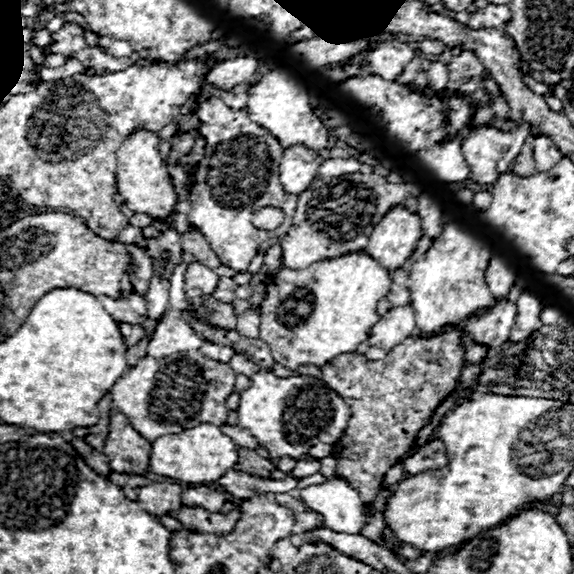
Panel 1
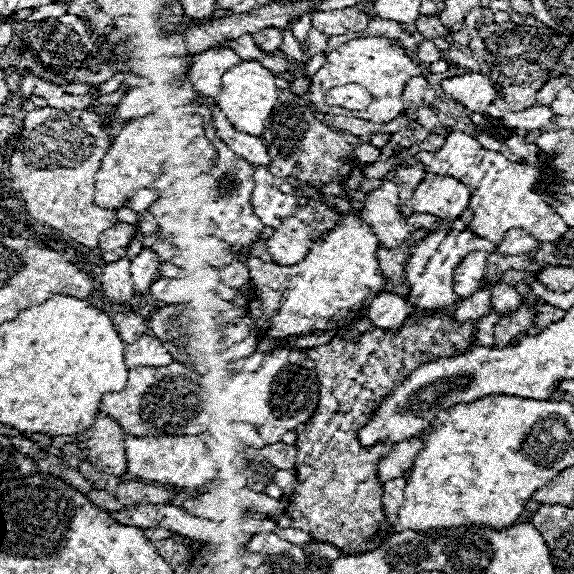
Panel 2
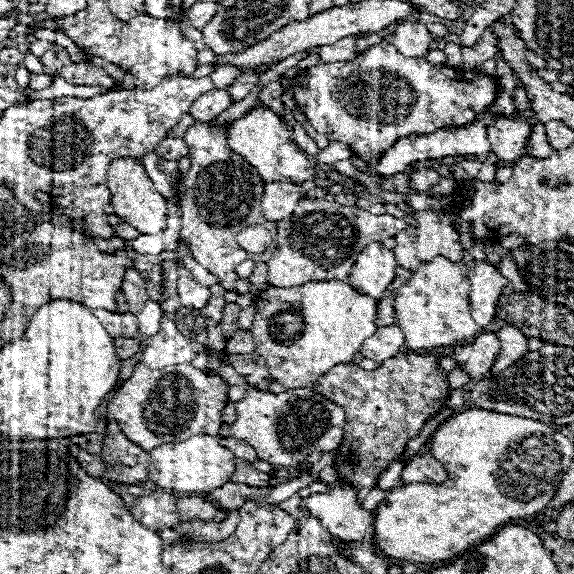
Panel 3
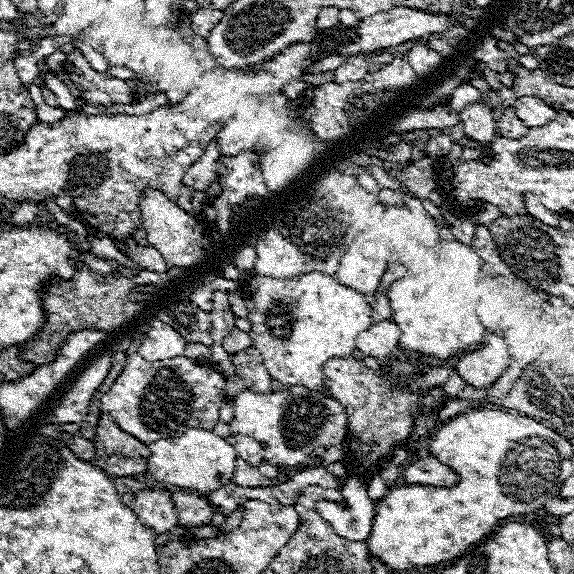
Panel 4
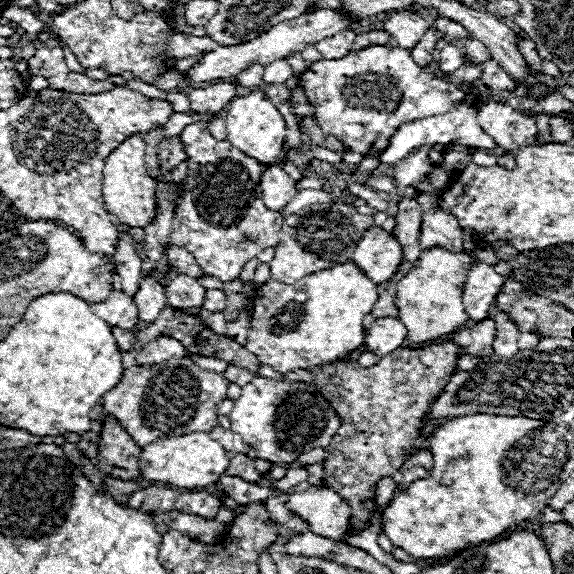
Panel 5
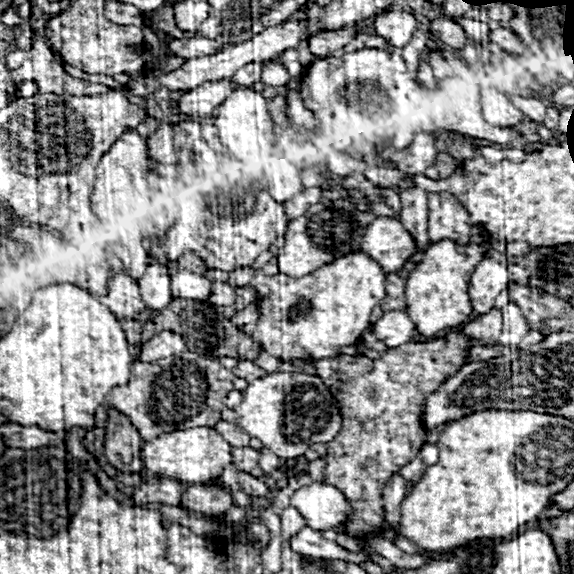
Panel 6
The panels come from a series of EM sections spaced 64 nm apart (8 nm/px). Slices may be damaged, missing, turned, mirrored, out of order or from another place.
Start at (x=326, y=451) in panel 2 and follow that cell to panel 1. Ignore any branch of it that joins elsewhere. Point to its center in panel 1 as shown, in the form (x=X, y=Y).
(x=392, y=400)

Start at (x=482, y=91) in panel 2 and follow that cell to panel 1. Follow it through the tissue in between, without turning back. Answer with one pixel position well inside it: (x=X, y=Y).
(x=492, y=155)

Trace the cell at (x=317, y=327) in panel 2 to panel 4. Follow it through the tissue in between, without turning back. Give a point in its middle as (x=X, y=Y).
(x=295, y=325)

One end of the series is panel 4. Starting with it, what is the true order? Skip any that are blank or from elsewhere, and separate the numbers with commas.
4, 3, 1, 5, 6, 2

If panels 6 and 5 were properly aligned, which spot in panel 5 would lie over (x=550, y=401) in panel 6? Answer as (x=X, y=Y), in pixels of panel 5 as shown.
(x=542, y=404)

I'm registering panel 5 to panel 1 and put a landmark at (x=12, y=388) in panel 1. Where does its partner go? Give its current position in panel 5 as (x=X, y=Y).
(x=8, y=394)

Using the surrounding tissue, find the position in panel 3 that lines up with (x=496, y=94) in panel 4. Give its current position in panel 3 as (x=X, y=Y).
(x=524, y=121)

